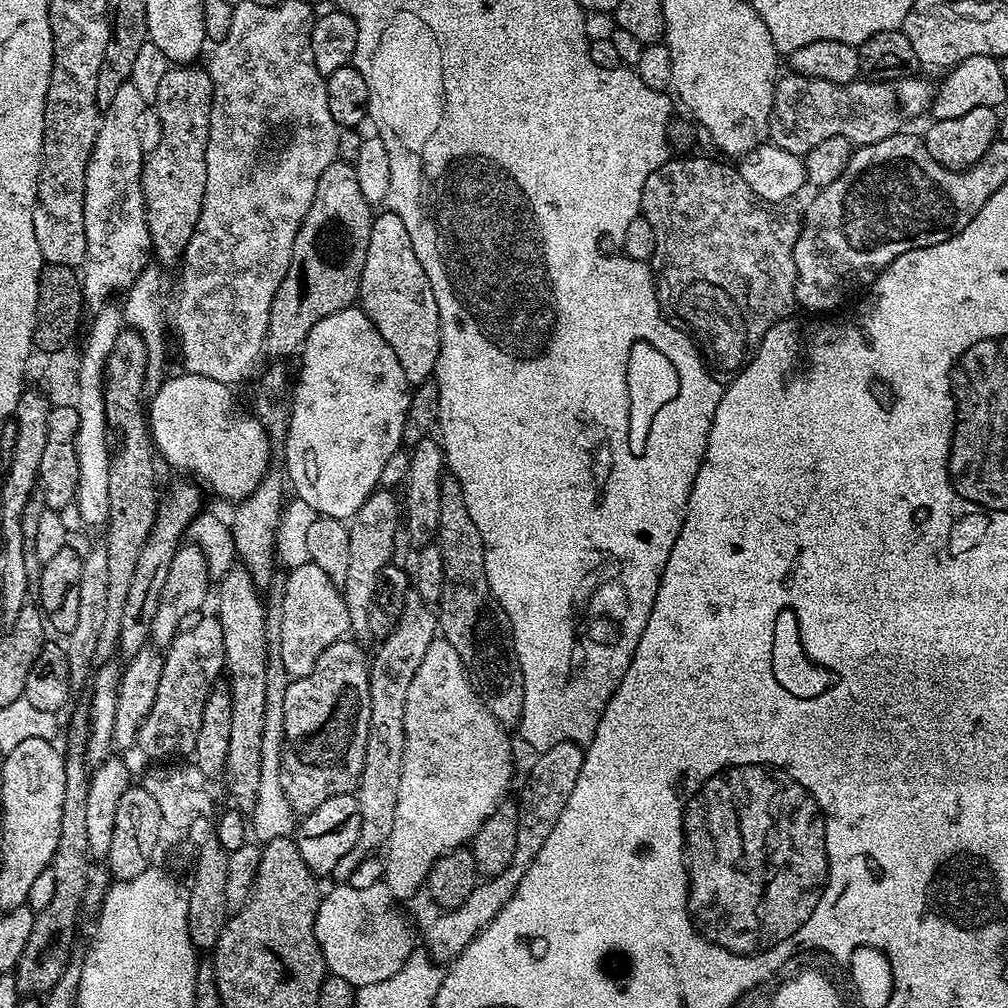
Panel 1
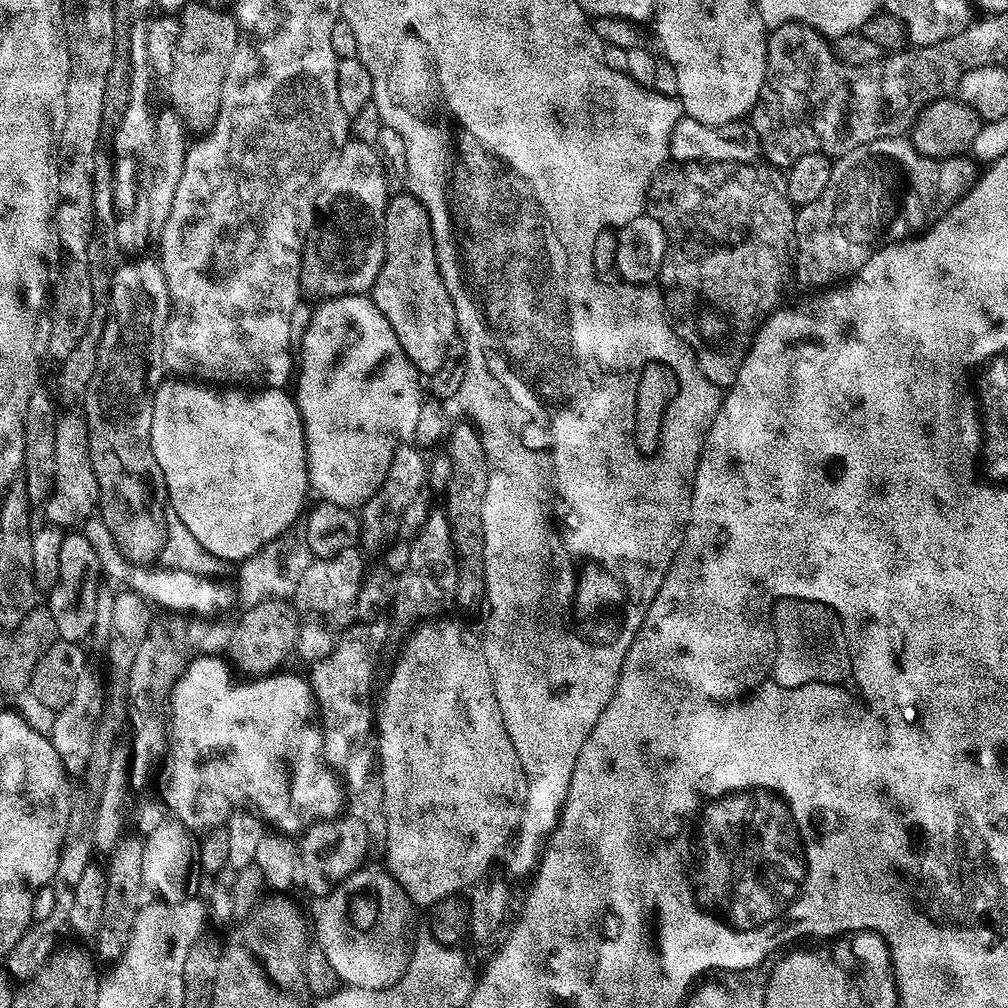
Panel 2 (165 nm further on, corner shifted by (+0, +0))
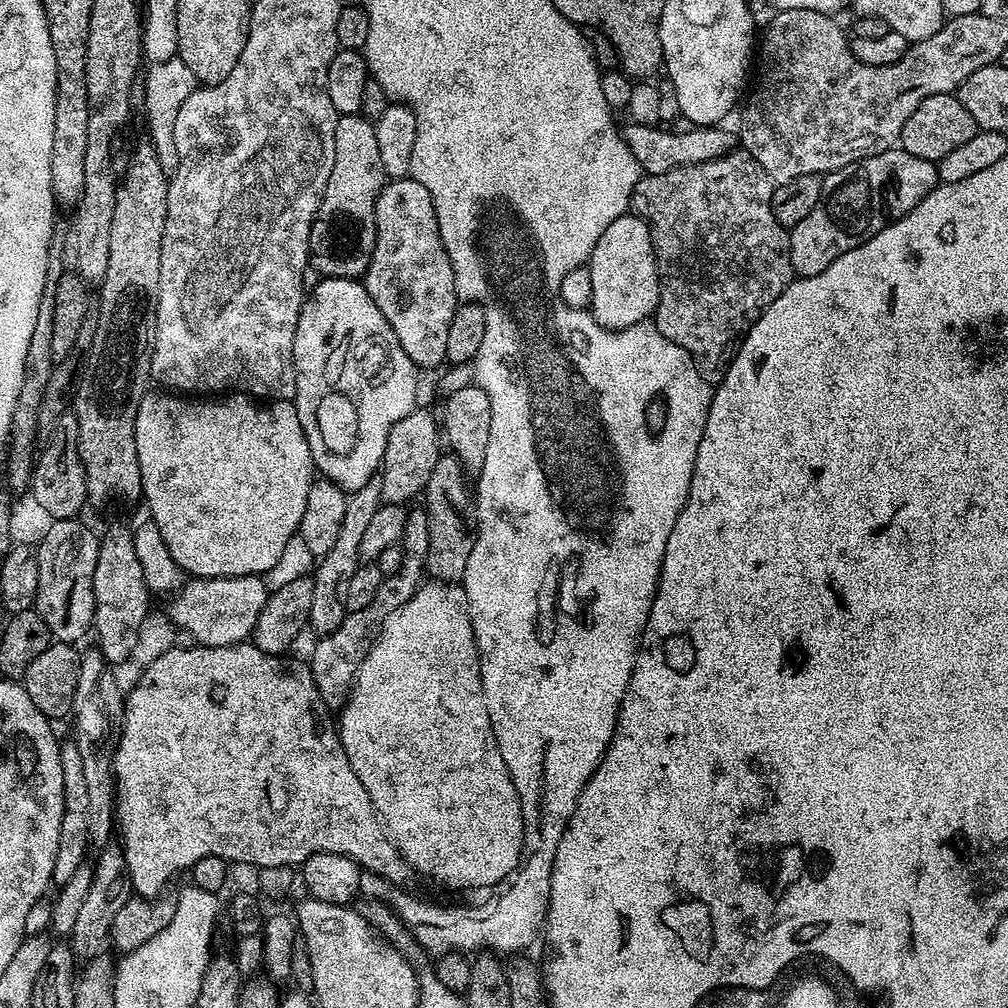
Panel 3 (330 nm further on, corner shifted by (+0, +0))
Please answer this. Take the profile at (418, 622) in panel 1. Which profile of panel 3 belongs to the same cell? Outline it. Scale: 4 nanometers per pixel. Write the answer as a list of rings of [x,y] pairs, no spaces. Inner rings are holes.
[[[442,454],[430,470],[430,478],[426,489],[428,496],[428,568],[437,580],[456,582],[466,570],[470,550],[474,550],[476,529],[469,522],[474,516],[474,500],[468,497],[468,480],[466,469],[459,456]]]

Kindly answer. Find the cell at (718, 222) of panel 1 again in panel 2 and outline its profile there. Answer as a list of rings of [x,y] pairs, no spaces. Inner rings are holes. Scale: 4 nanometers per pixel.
[[[676,162],[661,168],[648,187],[647,215],[660,223],[668,243],[658,277],[664,310],[673,330],[696,355],[702,374],[706,374],[712,385],[721,390],[731,388],[756,332],[785,303],[784,295],[794,284],[797,209],[784,194],[784,178],[781,169],[767,162]]]

